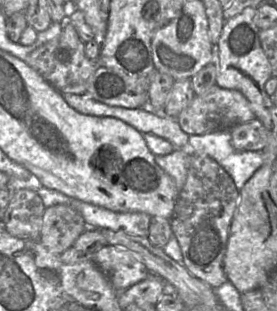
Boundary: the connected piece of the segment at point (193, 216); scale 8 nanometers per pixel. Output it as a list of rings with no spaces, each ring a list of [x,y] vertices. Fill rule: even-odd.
[[[193,154],[170,224],[172,235],[180,245],[182,264],[212,288],[221,286],[227,280],[223,259],[238,201],[239,189],[225,169],[208,156]]]

